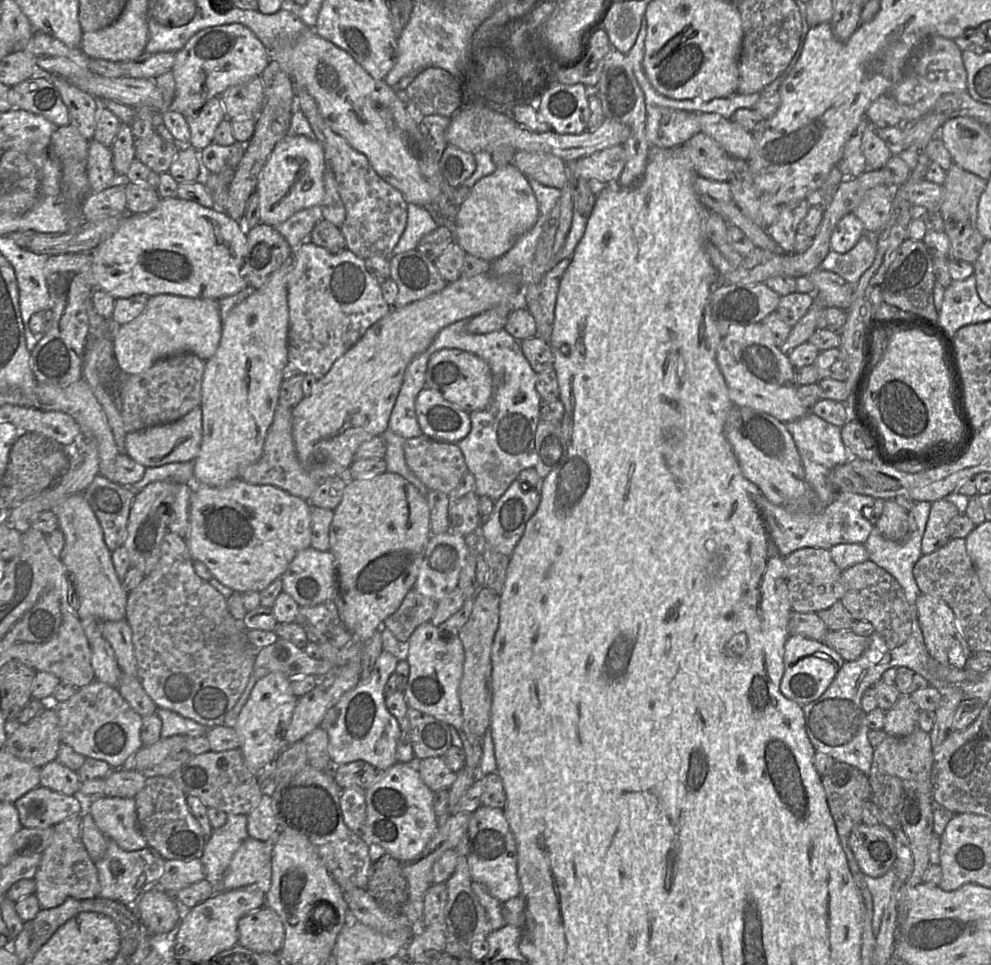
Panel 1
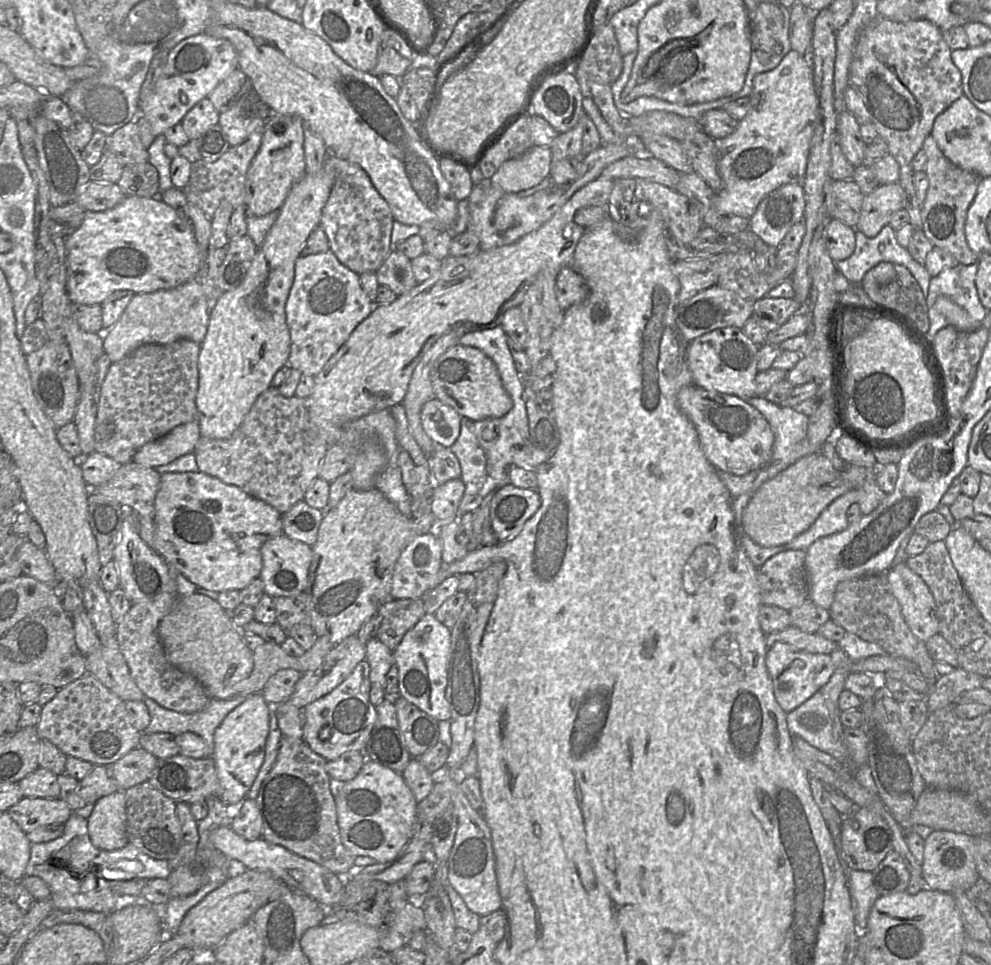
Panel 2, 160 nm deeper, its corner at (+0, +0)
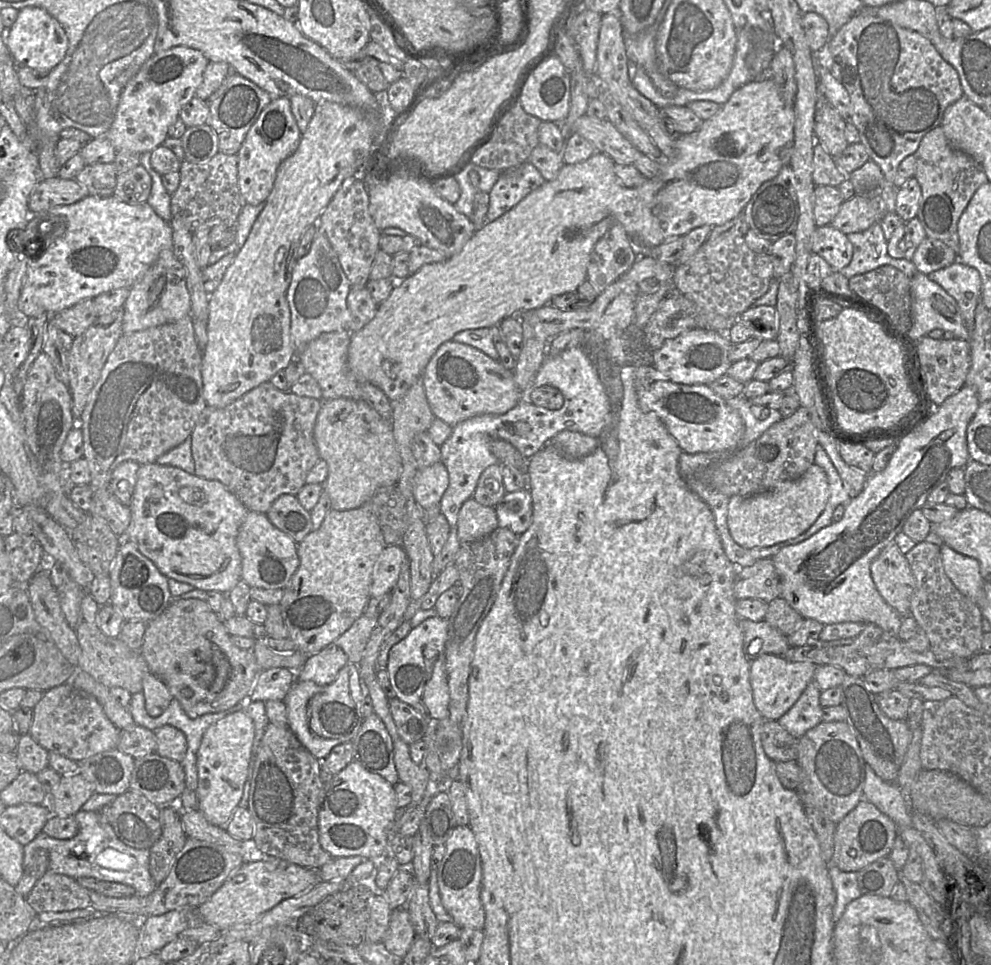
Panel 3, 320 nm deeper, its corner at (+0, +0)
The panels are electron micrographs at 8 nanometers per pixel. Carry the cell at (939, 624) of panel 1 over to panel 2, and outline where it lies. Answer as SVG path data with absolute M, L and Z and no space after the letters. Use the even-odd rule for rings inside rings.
M906 561L894 565L885 572L893 595L900 606L901 614L911 632L923 642L938 634L938 619L933 595L923 579L912 571Z

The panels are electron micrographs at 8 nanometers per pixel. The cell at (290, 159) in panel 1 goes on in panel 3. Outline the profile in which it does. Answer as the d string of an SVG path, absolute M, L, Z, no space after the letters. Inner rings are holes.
M279 97L262 110L251 126L238 152L238 185L244 204L259 205L269 197L280 164L298 148L301 132L291 111L289 97Z

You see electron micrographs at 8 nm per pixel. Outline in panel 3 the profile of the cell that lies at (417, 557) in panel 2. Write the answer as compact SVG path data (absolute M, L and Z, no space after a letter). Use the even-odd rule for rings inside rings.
M393 544L382 550L373 569L371 597L390 594L397 583L402 565L407 560L403 546Z

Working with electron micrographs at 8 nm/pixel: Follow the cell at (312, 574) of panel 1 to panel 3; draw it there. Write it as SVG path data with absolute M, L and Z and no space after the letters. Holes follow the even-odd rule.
M249 511L239 528L236 544L242 560L241 579L250 588L284 589L299 567L297 543L276 528L266 514Z

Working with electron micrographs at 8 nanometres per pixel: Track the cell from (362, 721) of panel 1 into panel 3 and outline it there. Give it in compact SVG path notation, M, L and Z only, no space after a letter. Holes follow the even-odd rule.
M356 664L344 666L337 678L328 685L322 686L312 681L295 680L283 700L287 707L288 727L315 758L324 760L335 746L353 742L365 721L362 715L362 703L366 693Z

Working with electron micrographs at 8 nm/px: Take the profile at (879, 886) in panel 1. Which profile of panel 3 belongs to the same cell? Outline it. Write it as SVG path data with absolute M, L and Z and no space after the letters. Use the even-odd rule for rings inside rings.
M829 864L828 872L836 894L833 909L833 921L838 921L844 913L847 905L862 896L858 886L857 872L844 872L836 865Z

